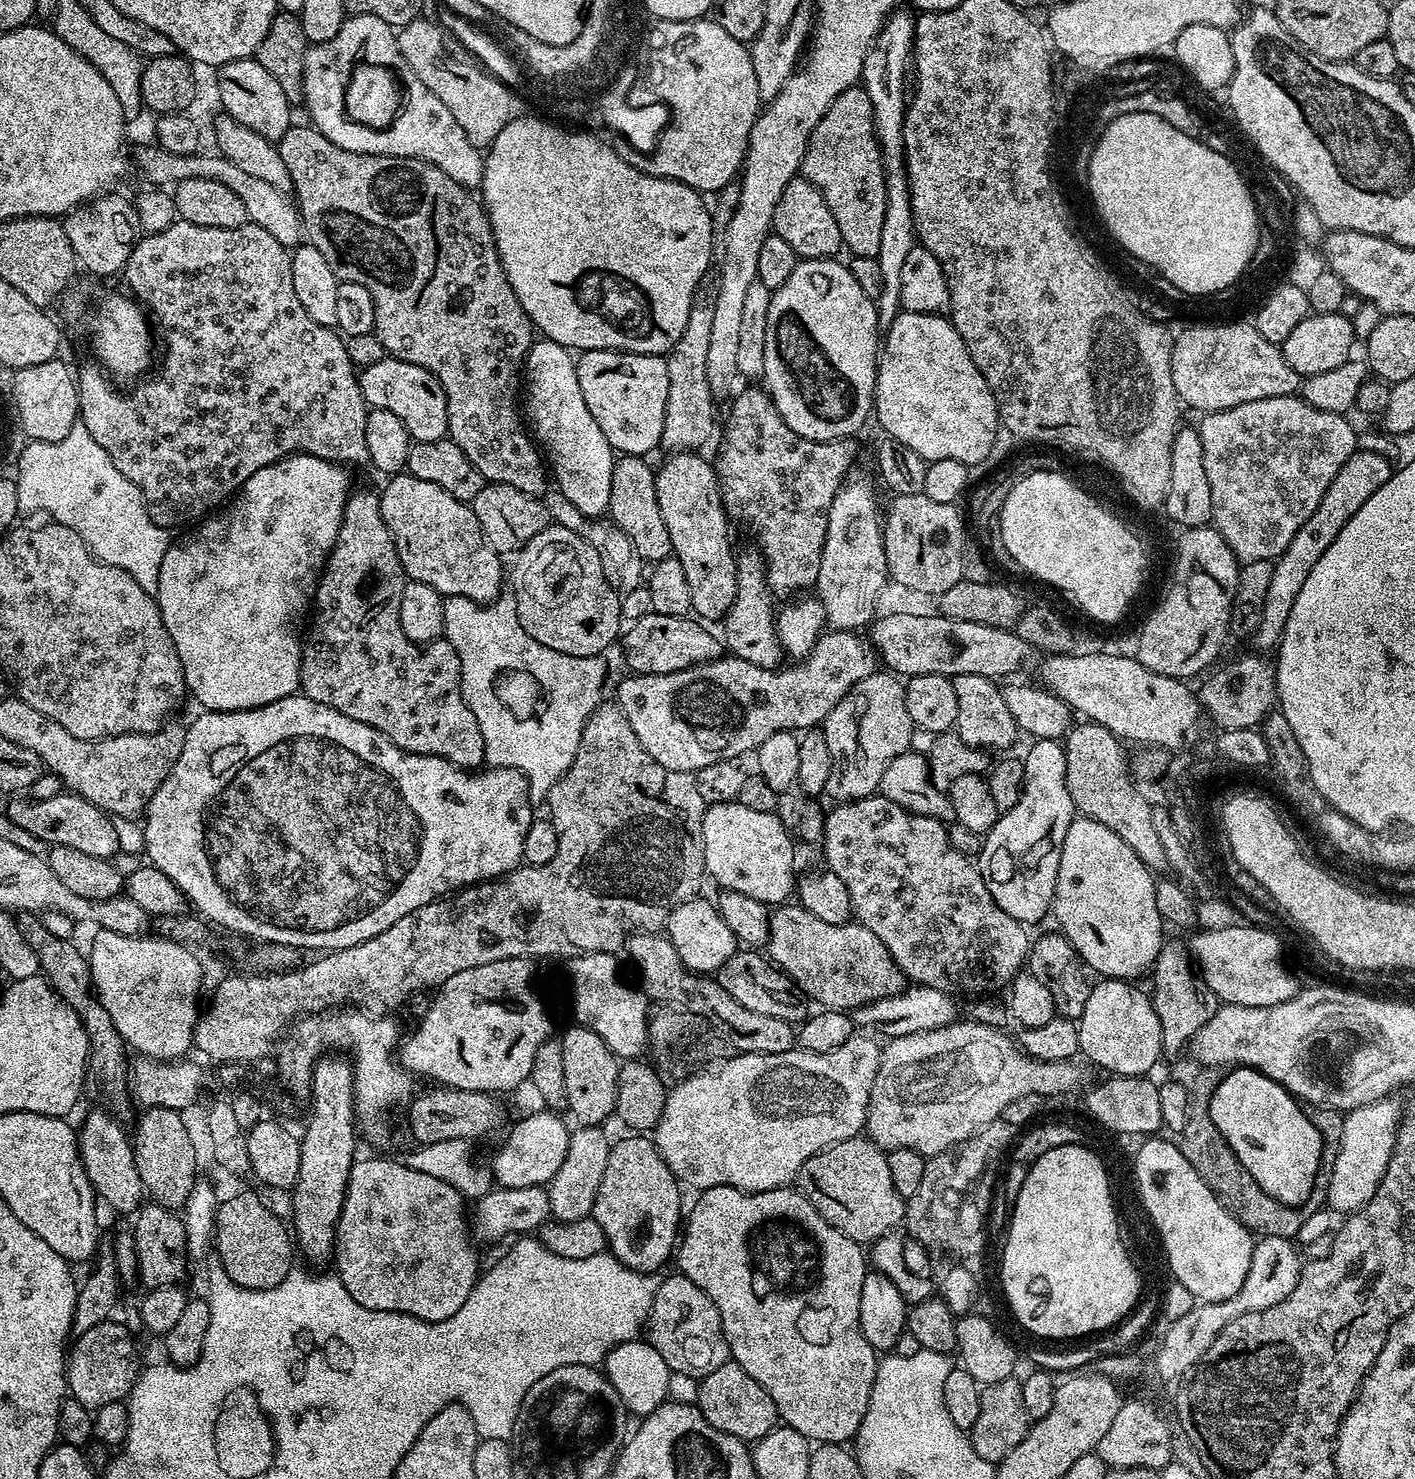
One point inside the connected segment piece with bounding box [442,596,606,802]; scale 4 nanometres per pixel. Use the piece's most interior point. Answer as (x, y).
(532, 703)

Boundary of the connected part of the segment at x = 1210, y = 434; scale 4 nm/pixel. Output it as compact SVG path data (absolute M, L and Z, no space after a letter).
M1296 394L1243 402L1243 404L1236 405L1233 408L1222 409L1221 412L1209 412L1199 417L1201 419L1200 424L1198 423L1198 431L1202 438L1202 466L1206 466L1206 478L1210 481L1211 523L1216 531L1222 534L1226 546L1230 546L1230 550L1235 554L1241 565L1250 562L1262 562L1263 560L1275 561L1277 556L1284 553L1286 546L1290 546L1290 538L1294 538L1294 534L1298 534L1298 530L1302 530L1306 518L1310 518L1310 514L1314 514L1314 510L1318 510L1318 502L1322 502L1322 494L1326 494L1326 486L1330 486L1330 482L1334 482L1334 474L1338 474L1341 466L1358 451L1356 432L1352 429L1352 424L1347 420L1348 418L1347 415L1339 412L1318 410Z

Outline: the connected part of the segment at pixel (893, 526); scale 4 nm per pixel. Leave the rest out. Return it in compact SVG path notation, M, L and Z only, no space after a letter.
M910 494L909 496L893 495L891 497L892 505L888 508L882 516L883 540L885 546L886 562L888 563L889 577L894 581L897 580L904 588L909 588L912 592L921 592L924 596L932 596L938 598L946 590L950 590L950 586L954 586L958 581L965 579L966 572L964 572L964 524L966 528L966 520L962 515L961 509L956 504L947 504L946 502L930 502L930 498L926 498L923 494Z

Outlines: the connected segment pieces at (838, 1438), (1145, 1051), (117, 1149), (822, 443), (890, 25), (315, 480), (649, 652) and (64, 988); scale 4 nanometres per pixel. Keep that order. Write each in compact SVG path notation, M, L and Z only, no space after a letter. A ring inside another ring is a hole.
M714 1186L703 1189L699 1193L692 1213L687 1213L686 1223L682 1228L682 1235L678 1240L678 1247L674 1252L674 1264L678 1267L679 1275L690 1278L698 1290L702 1290L718 1306L718 1314L722 1322L724 1337L728 1343L728 1355L742 1368L758 1385L762 1386L766 1394L773 1399L779 1419L787 1427L793 1428L810 1442L822 1444L844 1444L855 1437L863 1416L866 1414L867 1402L870 1400L871 1387L874 1386L875 1372L878 1363L878 1353L866 1342L860 1329L858 1318L858 1302L862 1300L862 1282L870 1271L866 1252L856 1241L846 1238L842 1230L830 1226L818 1210L795 1187L785 1186L766 1190L765 1192L743 1192L730 1186Z
M1104 978L1099 982L1101 984L1098 984L1098 982L1092 984L1090 998L1086 998L1086 1010L1082 1010L1082 1014L1078 1021L1078 1027L1080 1030L1080 1052L1083 1053L1083 1055L1088 1055L1098 1067L1105 1068L1105 1073L1114 1076L1142 1076L1151 1073L1151 1068L1159 1062L1160 1056L1162 1057L1162 1053L1164 1052L1164 1039L1162 1038L1162 1026L1158 1022L1158 1014L1154 1010L1149 993L1147 991L1139 992L1139 990L1135 988L1137 986L1135 983L1126 980Z
M92 1112L85 1118L84 1125L79 1125L78 1139L82 1166L97 1197L124 1216L139 1212L146 1200L146 1189L134 1162L129 1133L124 1133L123 1126L110 1113Z
M763 387L744 388L732 404L728 425L724 428L724 441L720 453L714 457L714 467L723 496L724 511L729 517L741 516L752 527L756 535L758 551L763 557L764 573L768 589L773 597L795 597L799 588L811 589L818 578L819 559L822 558L823 543L831 503L838 494L845 477L853 471L856 460L856 440L811 440L794 434L790 426L778 414L772 397Z
M896 10L884 21L872 49L866 54L862 87L870 98L874 110L876 140L884 156L884 177L886 178L886 215L882 222L881 245L877 260L882 273L882 290L876 297L879 329L886 332L900 307L902 288L902 267L910 250L916 247L917 235L913 222L912 194L904 162L904 115L910 99L910 65L914 60L916 42L916 20L908 12Z
M303 454L284 456L280 460L275 460L270 466L262 466L262 470L250 474L248 481L231 497L227 506L221 507L215 514L199 521L200 529L197 532L182 537L177 544L176 541L169 543L166 558L162 558L162 570L158 573L158 590L154 594L154 599L160 607L162 622L174 642L174 650L178 650L178 658L184 667L184 687L190 696L201 704L199 706L201 709L209 712L237 712L247 708L261 708L270 702L278 702L287 696L297 695L302 655L300 623L303 620L305 623L306 613L313 603L320 574L324 571L324 565L328 563L328 556L332 553L333 546L336 545L348 497L354 488L348 472L349 469L345 465L337 464L334 460L323 460L317 456Z
M651 610L645 612L645 616L638 617L629 628L627 625L622 632L624 660L632 667L629 669L633 673L641 676L670 674L674 670L686 670L695 664L715 660L721 655L721 637L712 636L711 630L708 629L711 627L705 626L699 619L658 614Z
M21 912L16 916L18 930L22 930L22 938L30 942L30 950L38 954L40 972L57 996L61 996L71 1008L80 1015L84 1029L88 1035L88 1069L85 1072L85 1089L88 1094L98 1098L104 1096L108 1100L120 1101L128 1094L128 1057L122 1034L110 1022L110 1014L100 1004L92 987L92 971L88 965L88 957L83 951L72 945L69 938L58 938L58 934L46 930L43 919L35 912Z

